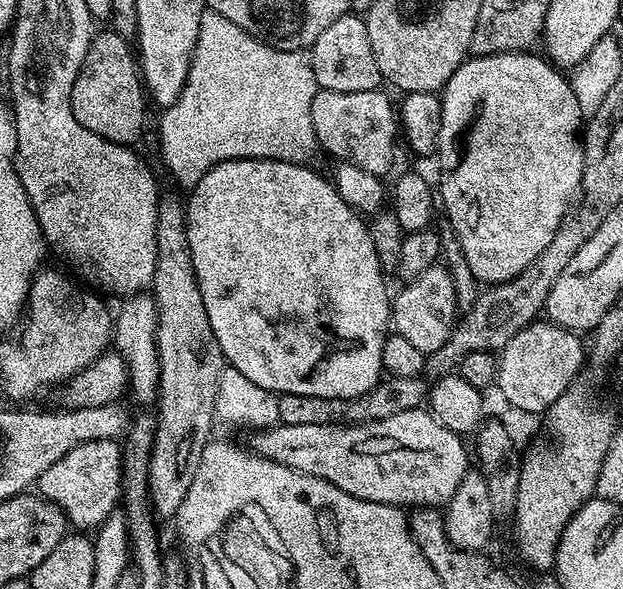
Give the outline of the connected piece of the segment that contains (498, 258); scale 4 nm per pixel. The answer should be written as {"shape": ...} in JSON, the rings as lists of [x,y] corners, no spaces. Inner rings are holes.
{"shape":[[[502,51],[499,55],[468,58],[453,73],[453,77],[449,77],[446,87],[441,92],[443,112],[437,148],[440,171],[437,195],[441,200],[442,210],[443,207],[447,210],[446,222],[450,223],[460,239],[463,250],[462,262],[467,263],[472,277],[480,279],[483,285],[509,282],[531,262],[537,261],[541,253],[545,253],[549,241],[553,241],[553,233],[557,233],[557,229],[569,214],[573,200],[580,194],[579,182],[583,180],[583,141],[580,131],[584,126],[585,116],[581,113],[581,105],[577,103],[577,93],[573,93],[570,78],[560,68],[544,58],[542,54],[539,54],[540,56],[531,54],[527,51]]]}

